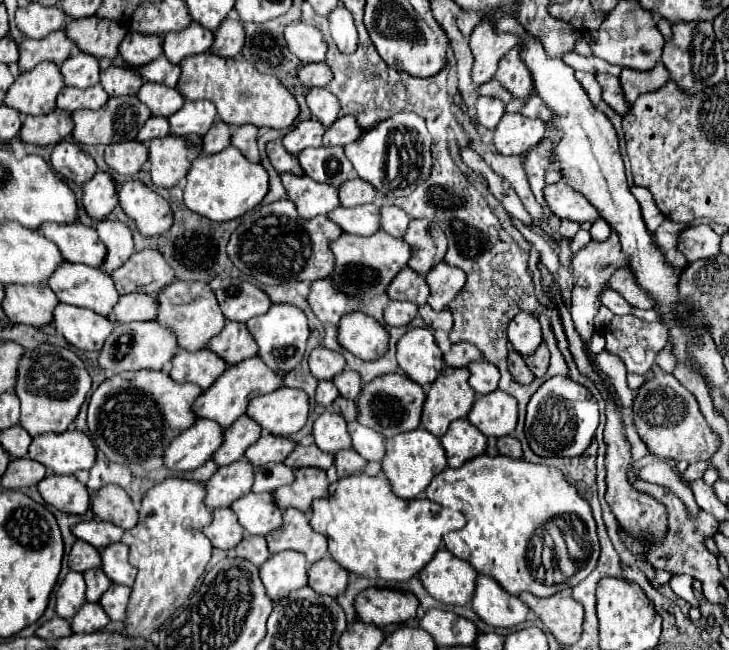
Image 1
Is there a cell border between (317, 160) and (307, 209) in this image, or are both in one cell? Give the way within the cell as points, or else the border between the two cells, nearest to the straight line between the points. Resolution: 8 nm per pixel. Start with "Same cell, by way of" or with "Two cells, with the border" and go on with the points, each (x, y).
Two cells, with the border (304, 175), (309, 176), (310, 178), (312, 178), (312, 180), (316, 180), (316, 182), (331, 184), (333, 187), (339, 187)

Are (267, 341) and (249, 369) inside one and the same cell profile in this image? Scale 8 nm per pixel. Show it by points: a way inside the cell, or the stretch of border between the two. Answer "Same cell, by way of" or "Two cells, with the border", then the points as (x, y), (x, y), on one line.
Two cells, with the border (257, 355), (260, 356), (260, 358), (264, 360), (264, 362), (270, 368), (272, 368), (273, 371), (280, 371), (284, 375)

